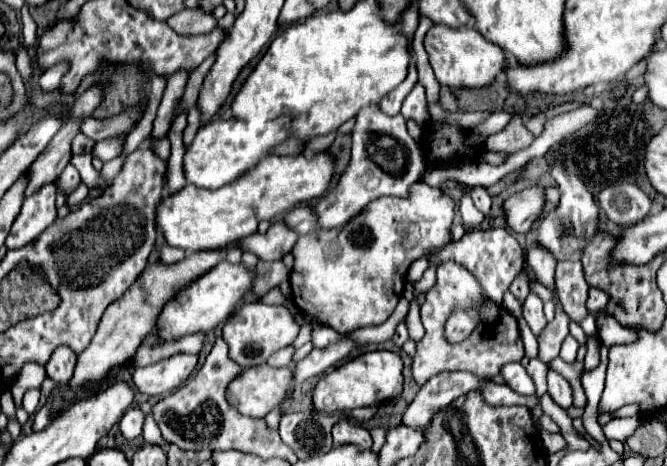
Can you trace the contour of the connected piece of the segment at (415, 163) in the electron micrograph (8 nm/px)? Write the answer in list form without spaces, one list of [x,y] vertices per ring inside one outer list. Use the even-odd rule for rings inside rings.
[[[378,106],[362,108],[356,126],[352,130],[352,156],[342,172],[334,190],[322,196],[314,204],[314,212],[318,214],[316,228],[338,228],[364,210],[372,200],[382,196],[408,196],[410,186],[420,182],[428,164],[424,164],[424,156],[420,156],[418,142],[408,134],[406,120],[398,114],[394,118],[382,114]]]

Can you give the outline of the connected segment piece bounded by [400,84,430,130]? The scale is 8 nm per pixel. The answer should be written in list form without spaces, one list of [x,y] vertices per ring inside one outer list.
[[[420,84],[414,86],[414,90],[406,96],[404,104],[402,104],[402,110],[400,114],[406,118],[406,120],[416,120],[416,124],[424,130],[430,122],[430,114],[426,110],[426,96],[424,96],[424,88]]]

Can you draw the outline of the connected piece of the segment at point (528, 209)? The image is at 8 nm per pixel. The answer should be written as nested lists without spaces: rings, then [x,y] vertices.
[[[538,184],[512,194],[502,204],[502,212],[508,222],[508,228],[512,232],[528,232],[534,220],[538,218],[542,206],[544,206],[544,194],[542,194],[542,186]]]

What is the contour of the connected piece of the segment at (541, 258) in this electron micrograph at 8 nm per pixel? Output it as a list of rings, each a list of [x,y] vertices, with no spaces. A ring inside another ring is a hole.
[[[530,246],[530,250],[528,250],[528,264],[530,264],[530,270],[534,272],[536,280],[542,286],[546,286],[548,290],[552,290],[554,296],[556,296],[556,284],[554,284],[556,260],[552,256],[548,256],[548,252],[544,252],[542,248]]]

